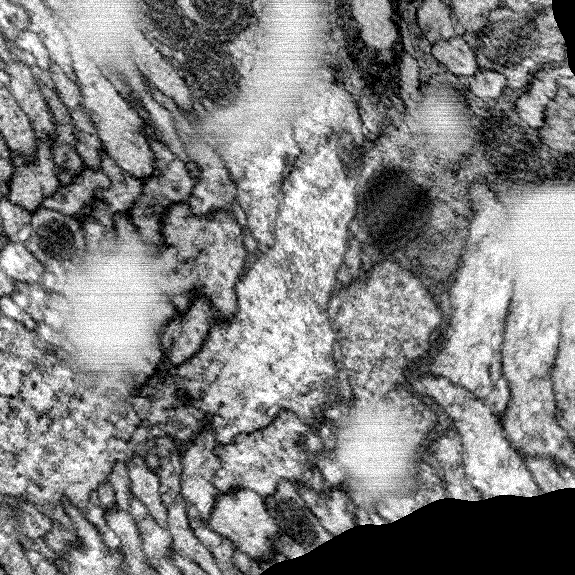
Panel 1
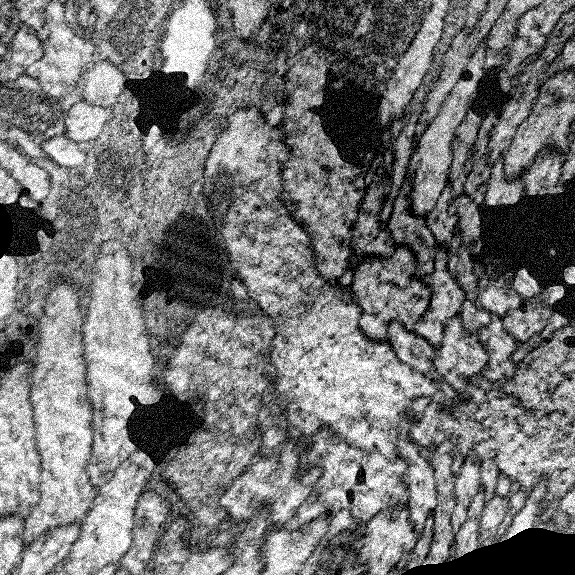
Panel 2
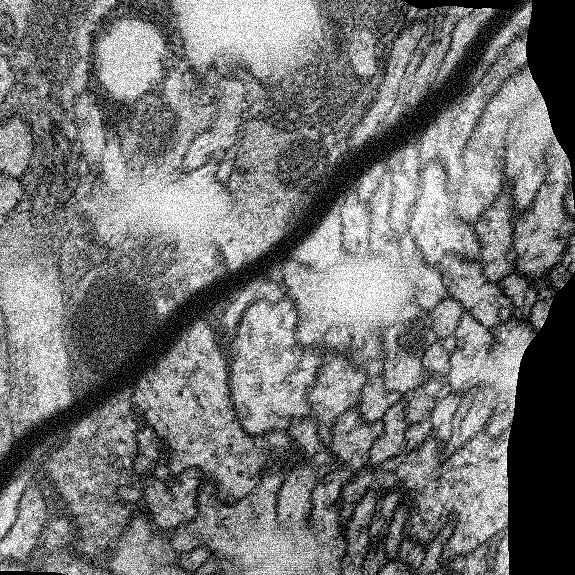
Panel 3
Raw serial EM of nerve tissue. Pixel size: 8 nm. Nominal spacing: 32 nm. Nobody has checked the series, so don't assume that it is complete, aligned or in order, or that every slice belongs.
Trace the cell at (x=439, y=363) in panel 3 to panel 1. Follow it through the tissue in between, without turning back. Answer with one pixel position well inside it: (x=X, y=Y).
(x=16, y=263)

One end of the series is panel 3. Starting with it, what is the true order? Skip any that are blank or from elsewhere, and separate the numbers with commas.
3, 2, 1

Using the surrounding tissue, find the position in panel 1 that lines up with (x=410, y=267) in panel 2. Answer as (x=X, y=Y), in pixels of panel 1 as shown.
(x=172, y=234)

